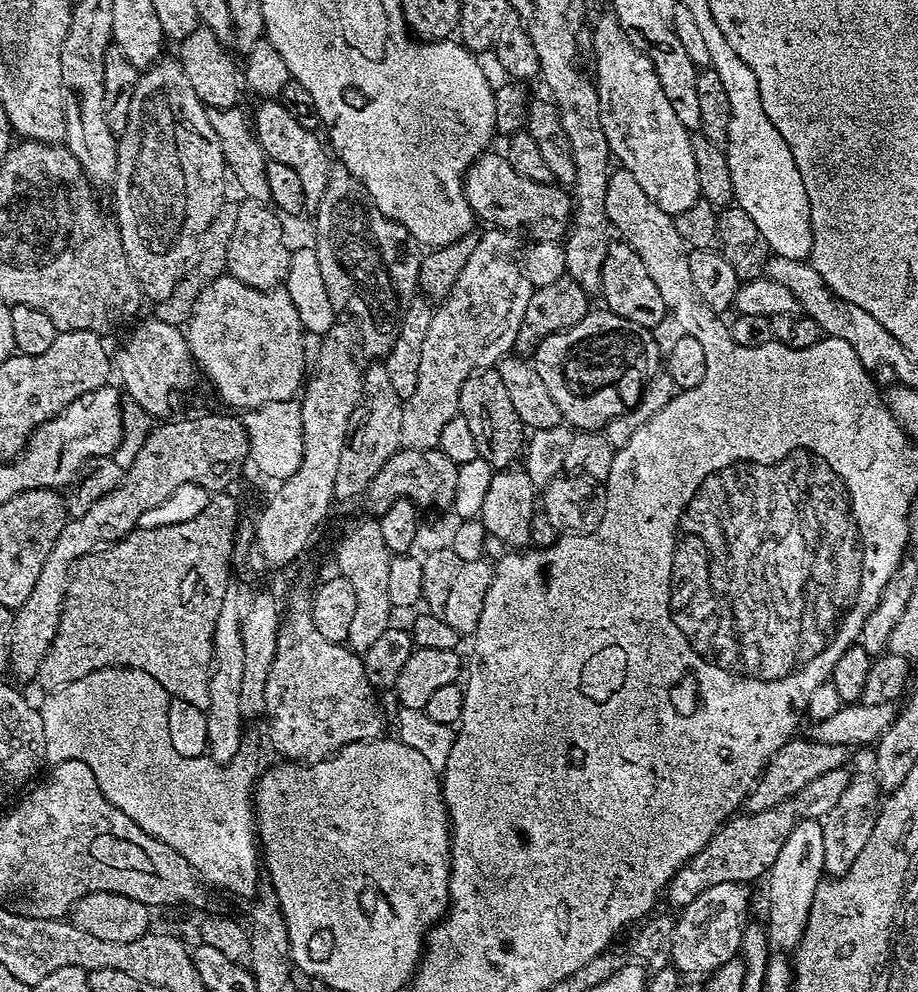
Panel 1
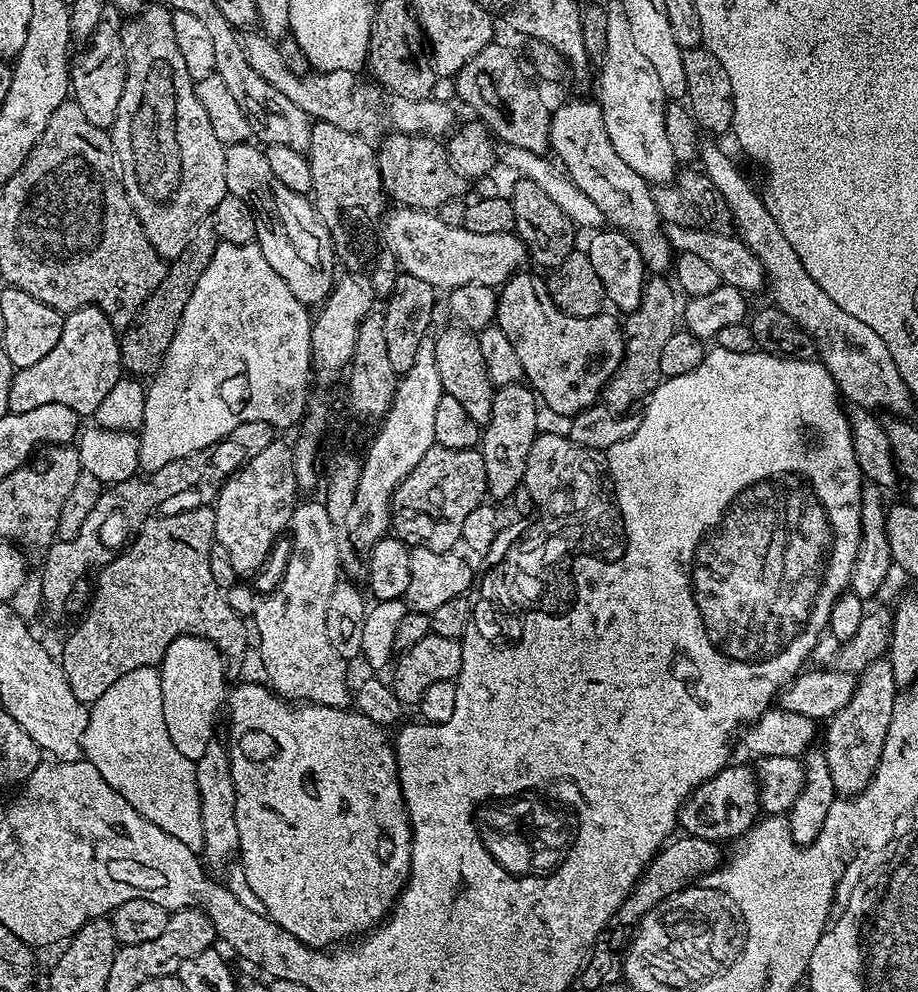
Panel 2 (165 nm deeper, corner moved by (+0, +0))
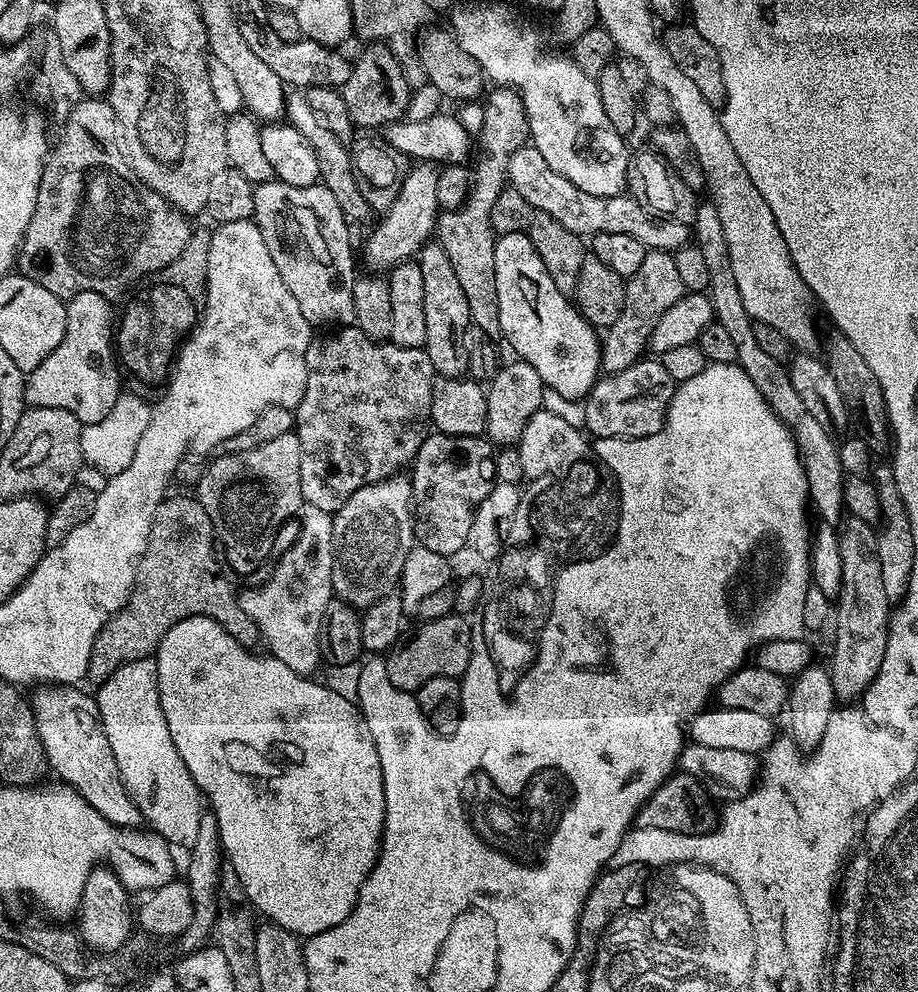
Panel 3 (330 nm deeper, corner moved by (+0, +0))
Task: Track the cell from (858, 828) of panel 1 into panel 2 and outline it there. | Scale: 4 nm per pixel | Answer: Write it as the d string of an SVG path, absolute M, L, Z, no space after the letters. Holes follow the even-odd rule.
M887 658L875 660L866 666L866 670L859 672L856 689L846 706L827 721L822 751L837 793L856 795L872 780L889 733L897 695L898 686L890 662Z

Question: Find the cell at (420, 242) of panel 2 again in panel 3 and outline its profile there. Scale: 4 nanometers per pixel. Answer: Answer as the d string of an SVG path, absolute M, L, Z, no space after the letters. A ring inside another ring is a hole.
M292 90L287 93L284 101L284 116L287 123L294 126L294 130L298 130L298 134L302 134L302 138L306 138L306 142L310 142L310 150L314 150L314 158L318 158L318 170L320 171L319 183L330 190L330 194L334 194L334 198L338 198L338 206L342 206L342 214L347 216L349 221L364 220L370 216L368 204L364 201L364 195L360 190L360 184L356 180L356 171L352 169L352 153L346 147L345 141L329 130L320 120L320 116L314 110L310 110L310 102L306 102L303 91Z

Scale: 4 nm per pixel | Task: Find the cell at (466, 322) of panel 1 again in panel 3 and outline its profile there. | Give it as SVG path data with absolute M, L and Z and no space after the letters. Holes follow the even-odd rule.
M397 474L387 480L367 484L358 490L332 517L332 591L335 599L356 610L369 608L378 598L397 587L406 554L414 546L414 505L412 482L407 475Z

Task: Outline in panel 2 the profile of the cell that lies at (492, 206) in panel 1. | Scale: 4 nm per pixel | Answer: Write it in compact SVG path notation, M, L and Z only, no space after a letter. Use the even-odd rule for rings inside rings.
M393 131L392 136L384 140L384 145L379 145L378 159L380 161L380 177L384 183L385 193L396 199L397 205L405 208L422 208L425 210L440 210L444 204L459 201L460 195L467 190L469 181L457 172L448 162L447 147L439 139L423 134L409 134L407 132Z

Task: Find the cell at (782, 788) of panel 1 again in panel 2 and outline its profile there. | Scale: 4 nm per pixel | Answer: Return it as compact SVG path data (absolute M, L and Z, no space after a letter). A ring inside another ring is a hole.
M732 762L718 774L714 774L714 778L704 780L688 795L688 801L681 806L678 813L678 824L681 829L685 828L683 831L687 835L717 842L725 842L724 840L732 842L752 829L752 825L756 823L761 812L760 783L756 781L755 771L749 765L747 768L744 764Z

